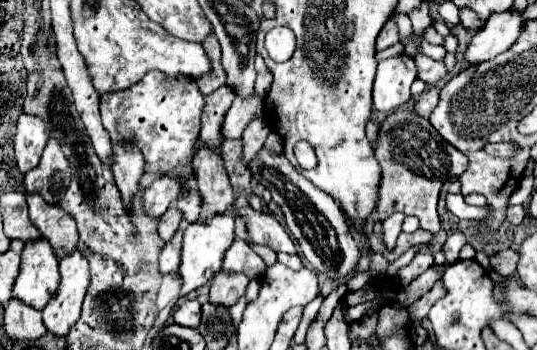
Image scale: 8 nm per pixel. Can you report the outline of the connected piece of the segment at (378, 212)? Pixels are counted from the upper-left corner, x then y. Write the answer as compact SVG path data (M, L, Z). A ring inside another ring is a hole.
M396 110L382 122L380 136L374 144L374 152L382 168L382 184L378 208L372 212L370 220L384 222L390 214L404 212L408 216L416 216L420 220L420 228L436 234L440 230L440 218L436 212L440 188L444 180L456 178L466 170L466 154L450 146L450 142L446 142L426 118L410 110ZM416 172L432 174L432 178Z

